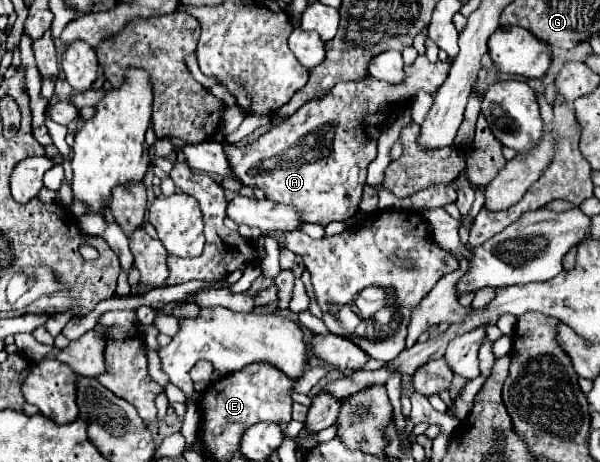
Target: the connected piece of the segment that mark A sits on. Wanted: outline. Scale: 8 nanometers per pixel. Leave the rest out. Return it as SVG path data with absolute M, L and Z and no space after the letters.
M418 57L406 67L406 79L398 87L370 75L356 83L340 81L326 97L308 101L290 121L272 127L252 145L240 149L222 141L230 169L242 185L260 187L274 203L294 205L306 223L326 227L332 221L346 221L358 211L366 169L376 159L376 141L390 117L390 105L412 99L418 89L436 93L450 63L450 59L430 63L426 57Z

